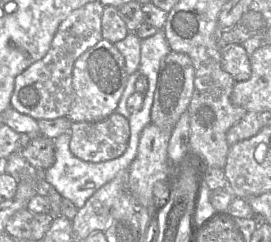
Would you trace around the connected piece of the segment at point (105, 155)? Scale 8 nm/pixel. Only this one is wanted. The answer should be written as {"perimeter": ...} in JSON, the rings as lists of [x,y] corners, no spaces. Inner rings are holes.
{"perimeter":[[[114,112],[96,122],[73,122],[70,151],[89,162],[104,162],[120,157],[127,149],[130,127],[127,118]]]}

